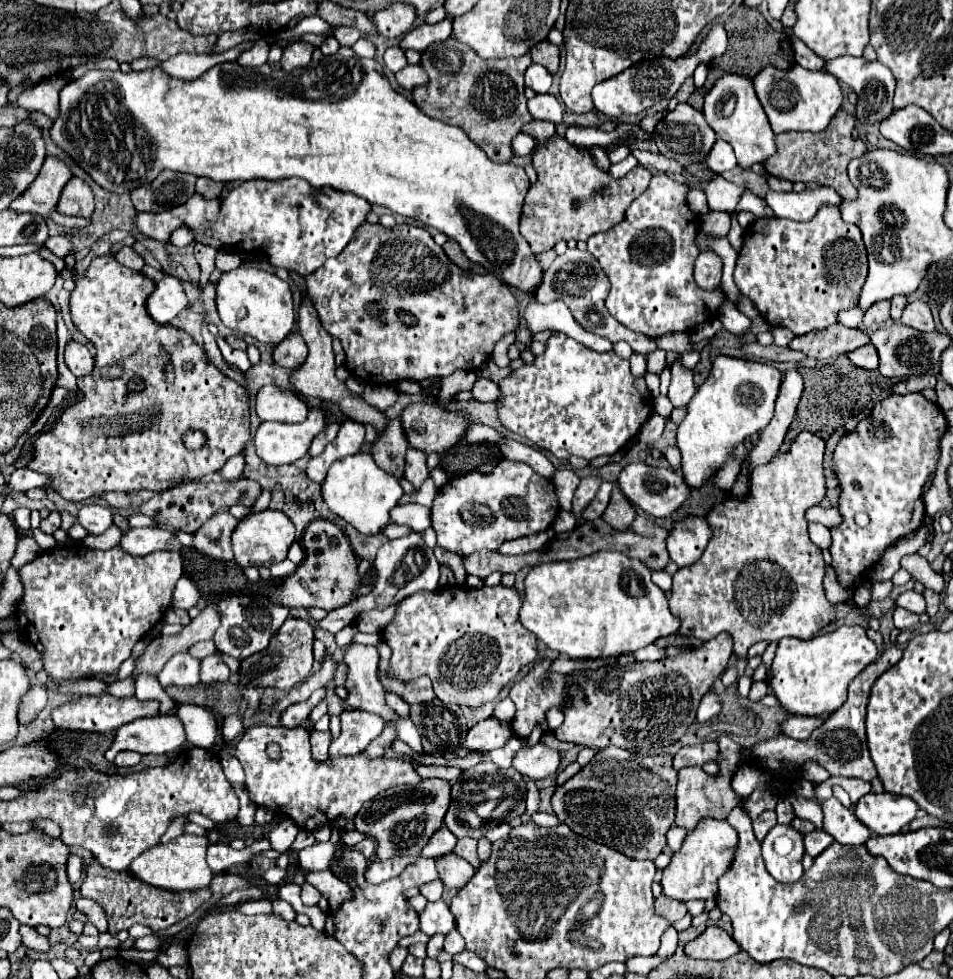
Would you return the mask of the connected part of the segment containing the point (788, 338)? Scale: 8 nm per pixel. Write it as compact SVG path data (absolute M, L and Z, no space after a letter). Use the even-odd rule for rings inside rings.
M782 326L773 327L771 332L774 337L775 345L781 347L787 346L787 344L789 344L796 336L793 332L788 330L788 328L784 328Z

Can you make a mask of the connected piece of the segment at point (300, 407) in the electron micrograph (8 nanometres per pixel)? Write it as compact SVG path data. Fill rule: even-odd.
M264 386L256 394L256 414L262 422L264 420L304 422L308 416L308 406L292 390L278 386Z

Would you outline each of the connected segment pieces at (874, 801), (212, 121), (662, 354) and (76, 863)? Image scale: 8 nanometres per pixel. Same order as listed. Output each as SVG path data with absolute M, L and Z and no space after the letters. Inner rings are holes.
M866 794L854 806L856 818L872 834L896 834L904 824L910 824L916 818L918 806L908 796L898 794Z
M340 46L340 50L334 54L334 56L324 56L320 62L312 62L310 66L306 68L296 68L292 72L284 72L282 68L270 68L270 64L264 64L264 66L258 66L258 68L244 68L240 66L238 62L224 62L224 64L216 64L212 66L208 72L204 72L202 76L198 76L196 80L182 80L182 78L174 78L170 74L166 74L162 68L152 68L152 70L140 70L140 72L110 72L110 70L90 70L86 72L82 78L78 80L72 80L68 82L62 90L60 90L60 114L58 118L54 120L52 128L50 128L50 138L54 140L54 144L58 148L62 148L76 164L80 164L80 168L92 176L92 180L116 194L116 196L122 196L124 192L132 192L134 188L138 186L144 186L144 184L150 184L162 170L176 170L176 172L188 172L188 174L194 174L194 176L206 176L210 180L216 180L216 182L236 182L236 180L254 180L254 178L264 178L264 180L280 180L280 178L290 178L290 176L296 176L296 178L304 178L306 182L310 182L312 186L320 188L320 186L328 186L328 188L334 188L334 190L340 190L340 192L352 192L356 196L362 196L366 198L370 204L378 204L378 206L386 206L390 208L392 212L396 214L402 214L402 216L408 216L408 218L414 218L418 220L422 226L432 226L440 232L444 232L448 238L456 240L464 254L468 258L472 258L472 262L476 264L482 264L488 272L492 274L500 274L500 278L506 282L506 284L516 284L518 288L522 290L528 290L530 292L530 304L526 308L526 324L532 332L542 332L546 328L552 328L554 332L566 332L570 338L574 338L576 342L588 346L590 350L596 350L596 352L610 352L612 350L612 344L606 340L606 338L600 338L600 336L594 336L590 332L586 332L576 320L574 316L570 314L570 310L566 308L564 302L560 300L554 300L550 304L540 304L536 298L534 298L534 292L538 288L538 284L542 282L542 268L540 264L536 262L536 256L530 252L530 246L528 242L520 236L518 232L518 220L520 220L520 210L522 210L522 202L524 202L524 196L526 196L526 190L530 186L528 182L528 176L524 172L524 168L518 168L518 166L512 166L512 164L496 164L492 162L484 150L480 150L480 146L476 146L458 126L450 126L450 124L444 124L440 120L434 120L434 118L428 118L426 114L420 112L420 108L410 102L408 98L404 98L402 94L394 92L390 88L390 82L388 78L382 74L382 66L376 62L376 60L370 60L370 58L358 58L356 52L350 48L350 46Z
M656 349L654 352L650 353L646 358L646 369L648 372L661 373L666 367L666 351L661 349Z
M70 854L68 856L68 862L66 862L66 874L68 874L68 880L72 882L72 886L78 886L78 882L82 880L82 858L78 854Z

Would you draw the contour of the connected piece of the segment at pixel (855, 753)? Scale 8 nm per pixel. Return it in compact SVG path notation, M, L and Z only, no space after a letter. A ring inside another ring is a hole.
M890 646L884 650L884 654L876 662L872 662L872 666L866 666L852 680L852 684L848 688L848 700L844 702L844 706L840 710L832 712L828 716L828 720L824 722L824 726L816 728L808 740L794 740L788 736L778 736L778 738L756 744L752 748L752 756L750 756L754 760L758 760L754 764L758 764L762 770L776 774L786 764L792 766L792 764L804 764L806 760L816 760L820 766L824 766L830 772L830 776L872 780L876 776L876 770L874 770L874 762L870 758L868 744L866 744L866 730L864 730L866 704L868 704L870 688L876 682L876 678L880 678L880 674L884 674L888 668L892 668L900 656L902 656L902 650L898 646Z

